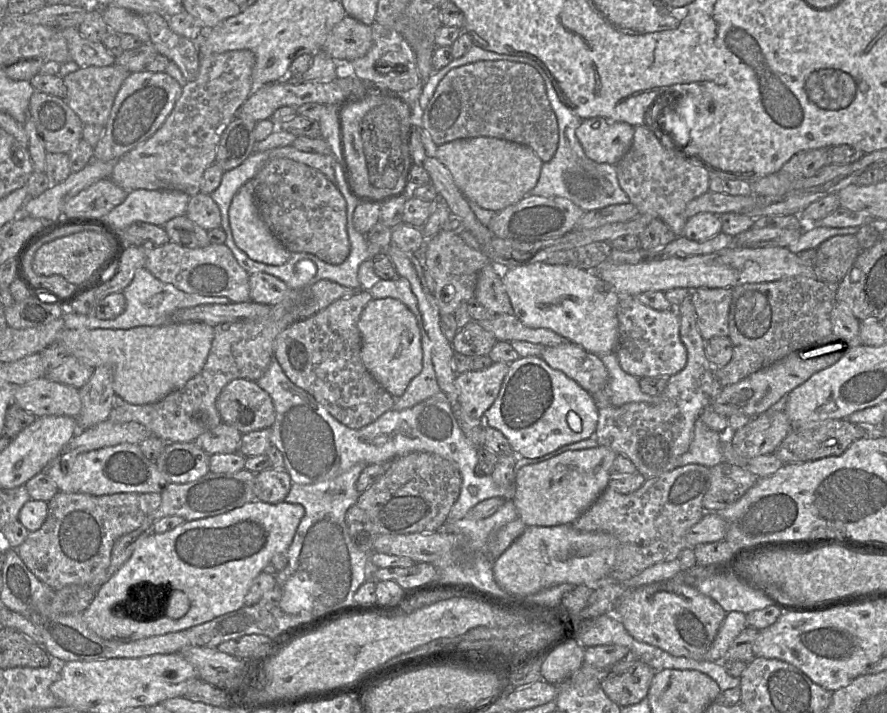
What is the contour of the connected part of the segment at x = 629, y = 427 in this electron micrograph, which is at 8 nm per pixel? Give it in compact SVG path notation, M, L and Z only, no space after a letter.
M689 296L679 307L674 309L676 309L680 319L680 339L687 351L687 363L680 372L667 378L667 385L661 394L661 401L658 404L631 402L619 407L610 405L598 408L599 417L594 433L598 444L609 447L618 455L623 455L631 460L637 469L637 473L646 479L672 471L677 467L677 460L687 452L692 442L695 421L699 419L704 408L712 405L723 388L716 378L716 368L706 357L705 340L698 330L695 308Z

